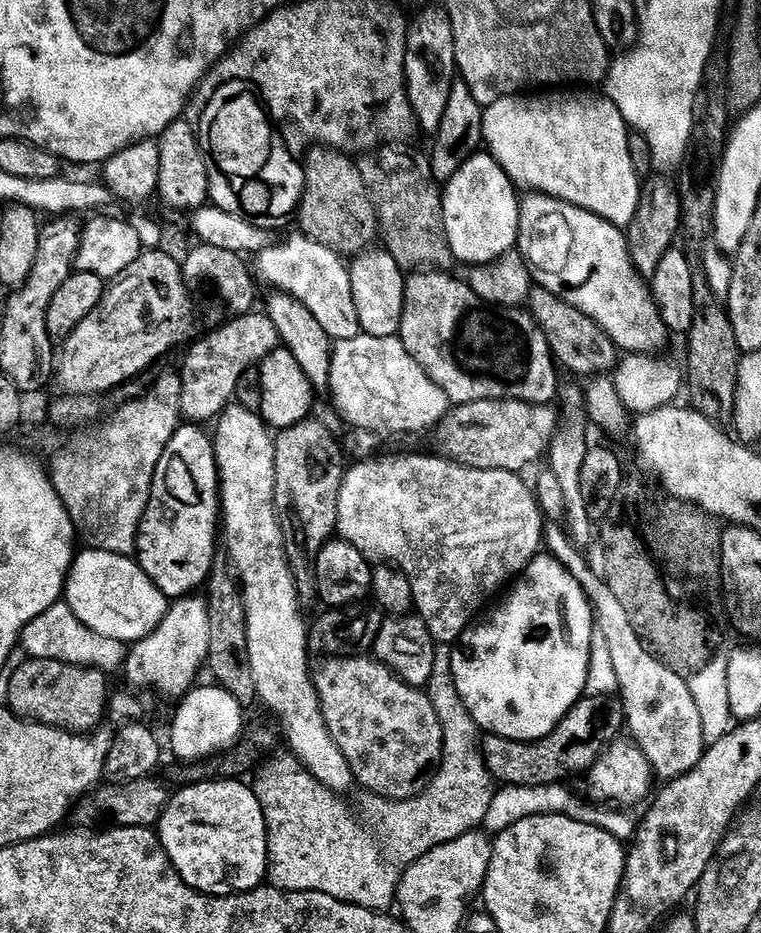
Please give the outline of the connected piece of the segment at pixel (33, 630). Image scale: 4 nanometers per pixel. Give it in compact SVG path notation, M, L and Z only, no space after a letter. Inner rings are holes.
M61 602L24 628L22 648L34 660L57 660L113 674L127 662L129 645L118 638L106 638L106 634L98 634L98 630L90 630L90 626L86 626L86 622L82 622L78 614L74 614L67 602Z

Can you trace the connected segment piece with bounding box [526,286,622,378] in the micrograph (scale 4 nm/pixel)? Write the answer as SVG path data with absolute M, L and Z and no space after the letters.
M539 286L533 287L532 293L528 295L526 308L546 334L550 350L563 371L565 368L576 376L599 378L617 367L622 356L621 349L605 334L602 326L598 326L598 322L582 314L582 310L570 306L570 302L558 298L558 294L550 294L550 290Z

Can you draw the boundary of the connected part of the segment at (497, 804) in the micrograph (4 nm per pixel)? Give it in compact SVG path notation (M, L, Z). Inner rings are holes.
M503 785L491 800L490 808L486 812L482 828L486 834L497 836L505 832L515 822L522 818L558 813L561 816L574 818L576 821L586 821L588 824L596 824L604 828L616 839L624 842L631 839L634 834L634 820L622 813L625 811L609 808L610 810L596 810L586 806L578 797L574 796L565 785L548 785L546 787L514 787Z

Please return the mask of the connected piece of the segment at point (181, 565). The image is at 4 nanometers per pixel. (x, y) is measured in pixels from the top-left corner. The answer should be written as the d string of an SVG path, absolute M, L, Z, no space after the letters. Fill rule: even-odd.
M180 426L174 433L172 440L165 448L165 453L162 454L162 458L158 461L158 472L161 476L164 475L164 492L168 496L157 495L152 498L148 504L147 515L149 517L156 519L149 519L147 523L141 527L139 531L139 538L136 542L136 549L138 551L138 563L141 568L143 568L144 573L153 580L158 586L158 590L163 596L169 598L181 598L181 597L191 597L193 593L197 590L195 588L200 588L209 583L210 577L208 575L212 572L212 563L216 560L216 523L219 525L222 520L222 485L220 482L220 474L216 467L216 446L211 435L208 436L203 432L204 428L200 426Z

